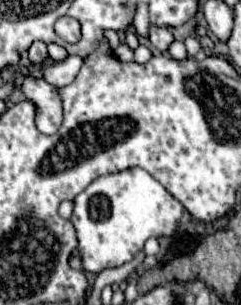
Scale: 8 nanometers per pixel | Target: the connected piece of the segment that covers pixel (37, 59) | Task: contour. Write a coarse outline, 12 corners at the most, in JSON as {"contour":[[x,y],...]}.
{"contour":[[35,41],[27,51],[31,63],[43,63],[49,57],[47,45]]}

